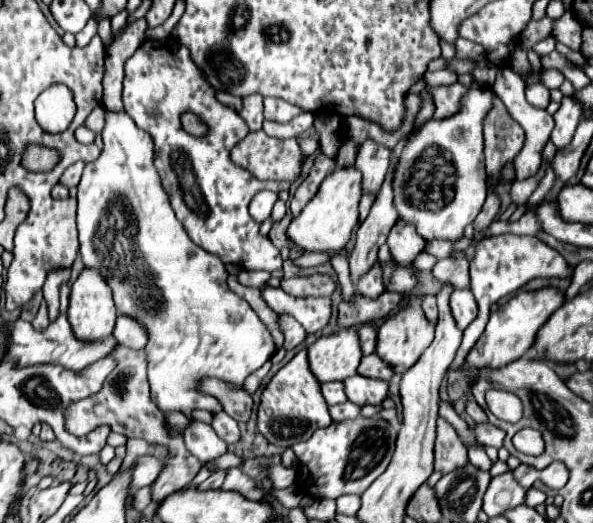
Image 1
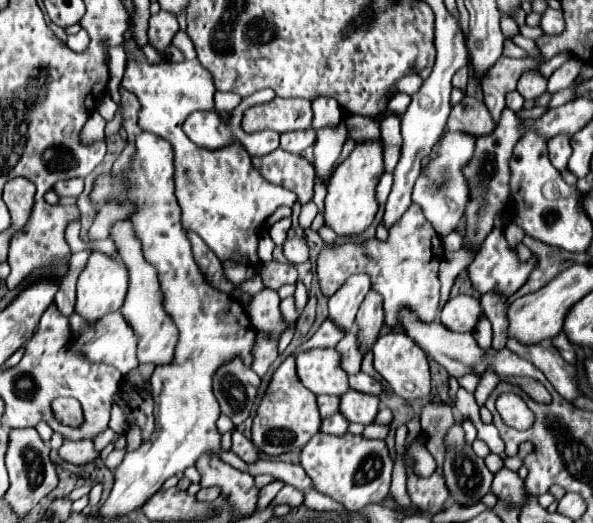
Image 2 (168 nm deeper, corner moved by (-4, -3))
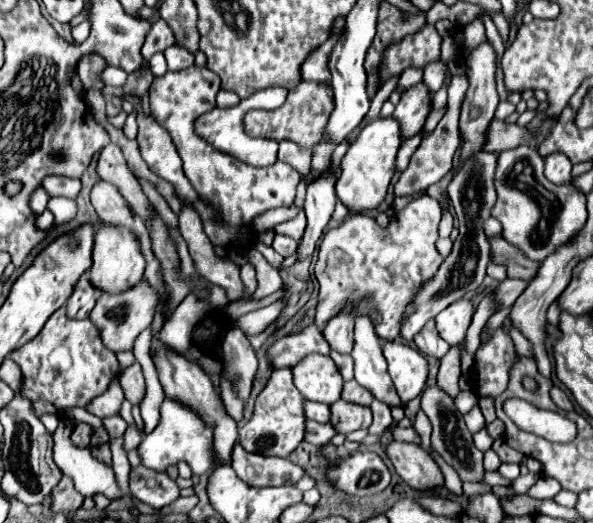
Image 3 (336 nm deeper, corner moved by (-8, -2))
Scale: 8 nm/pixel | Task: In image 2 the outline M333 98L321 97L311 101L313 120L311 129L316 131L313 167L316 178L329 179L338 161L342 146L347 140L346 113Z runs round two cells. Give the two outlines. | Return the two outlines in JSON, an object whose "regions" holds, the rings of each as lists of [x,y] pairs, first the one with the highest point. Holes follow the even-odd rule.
{"regions":[[[[321,97],[311,101],[313,120],[311,129],[319,131],[324,128],[337,128],[345,119],[346,113],[342,111],[333,98]]],[[[344,120],[337,128],[324,128],[316,131],[313,151],[316,178],[325,180],[325,182],[329,179],[346,140],[347,128]]]]}

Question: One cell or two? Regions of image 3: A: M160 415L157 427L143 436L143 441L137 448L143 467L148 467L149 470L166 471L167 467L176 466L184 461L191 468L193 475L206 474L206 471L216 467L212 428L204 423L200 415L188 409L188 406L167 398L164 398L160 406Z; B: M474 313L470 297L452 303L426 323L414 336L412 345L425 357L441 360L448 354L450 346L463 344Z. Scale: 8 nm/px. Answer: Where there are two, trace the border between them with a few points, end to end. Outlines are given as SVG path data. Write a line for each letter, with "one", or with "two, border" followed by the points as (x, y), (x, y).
A: one
B: two, border (435, 319), (435, 330), (450, 345)

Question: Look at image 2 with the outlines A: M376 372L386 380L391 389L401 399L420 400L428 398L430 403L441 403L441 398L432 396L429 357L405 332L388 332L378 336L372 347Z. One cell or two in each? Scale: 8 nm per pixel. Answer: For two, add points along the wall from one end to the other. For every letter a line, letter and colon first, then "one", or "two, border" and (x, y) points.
A: one

